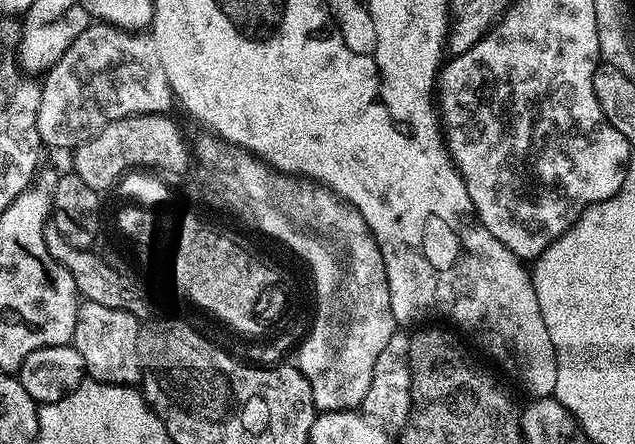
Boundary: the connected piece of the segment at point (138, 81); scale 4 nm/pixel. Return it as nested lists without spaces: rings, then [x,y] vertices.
[[[91,22],[84,34],[80,34],[80,38],[76,38],[76,42],[72,42],[72,46],[64,50],[64,54],[45,73],[41,85],[36,130],[47,149],[73,150],[88,142],[100,130],[104,130],[104,126],[120,118],[143,116],[149,112],[166,114],[171,111],[169,108],[175,107],[176,104],[174,91],[168,82],[168,74],[164,74],[164,66],[160,63],[160,50],[153,35],[146,30],[129,32],[127,28],[101,22]]]

